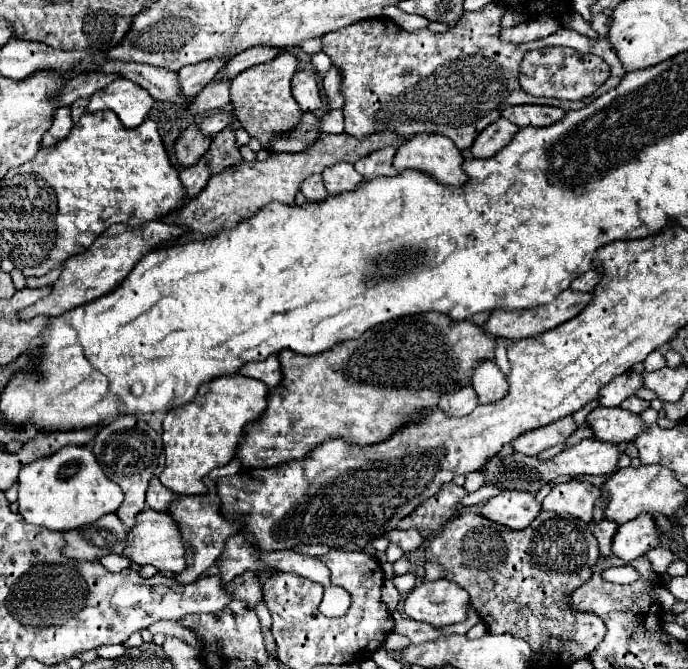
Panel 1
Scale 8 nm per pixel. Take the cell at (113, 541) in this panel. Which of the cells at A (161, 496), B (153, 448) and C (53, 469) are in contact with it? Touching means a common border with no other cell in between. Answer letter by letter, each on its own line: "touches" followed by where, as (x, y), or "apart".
A: apart
B: touches (121, 520)
C: touches (89, 523)

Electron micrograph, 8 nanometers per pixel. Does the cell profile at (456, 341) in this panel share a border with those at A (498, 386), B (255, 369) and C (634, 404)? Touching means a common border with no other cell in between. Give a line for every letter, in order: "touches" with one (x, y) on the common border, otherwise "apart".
A: touches (476, 364)
B: touches (280, 371)
C: apart

